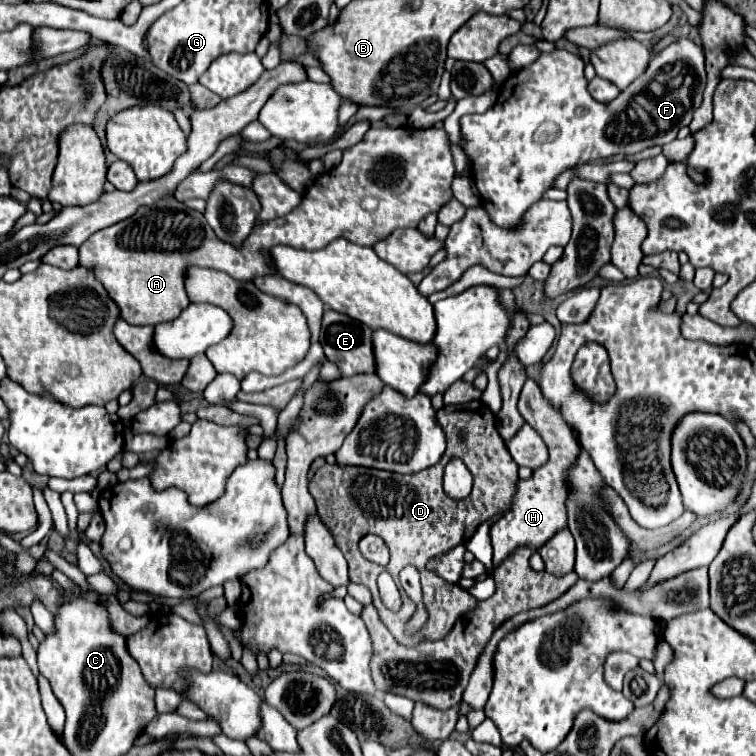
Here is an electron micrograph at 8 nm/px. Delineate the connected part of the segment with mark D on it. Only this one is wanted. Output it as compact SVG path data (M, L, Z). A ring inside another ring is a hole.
M481 400L443 406L441 410L437 410L437 420L447 436L447 450L439 464L431 468L405 476L385 470L339 468L337 464L325 464L315 472L315 476L309 482L309 492L315 498L317 514L323 520L323 524L331 530L335 544L339 546L349 564L349 580L365 584L371 590L373 606L377 608L383 624L401 644L417 644L419 640L443 638L455 624L459 612L467 612L467 608L473 608L477 604L477 600L471 600L471 596L467 596L465 590L449 586L445 580L429 572L425 566L433 556L439 556L451 550L453 546L467 542L481 522L489 520L499 512L507 512L511 496L515 494L515 480L519 478L517 464L511 460L505 442L497 432L497 420ZM461 430L467 432L463 440L457 438ZM453 456L461 458L473 474L473 490L463 500L455 500L443 492L443 468ZM367 534L381 536L391 552L389 572L393 574L403 598L403 606L397 612L387 610L379 598L377 576L383 568L375 562L369 562L359 552L359 540ZM405 566L415 566L419 570L423 606L429 614L423 628L411 636L405 632L405 624L415 614L417 604L405 594L405 590L399 584L399 572Z

